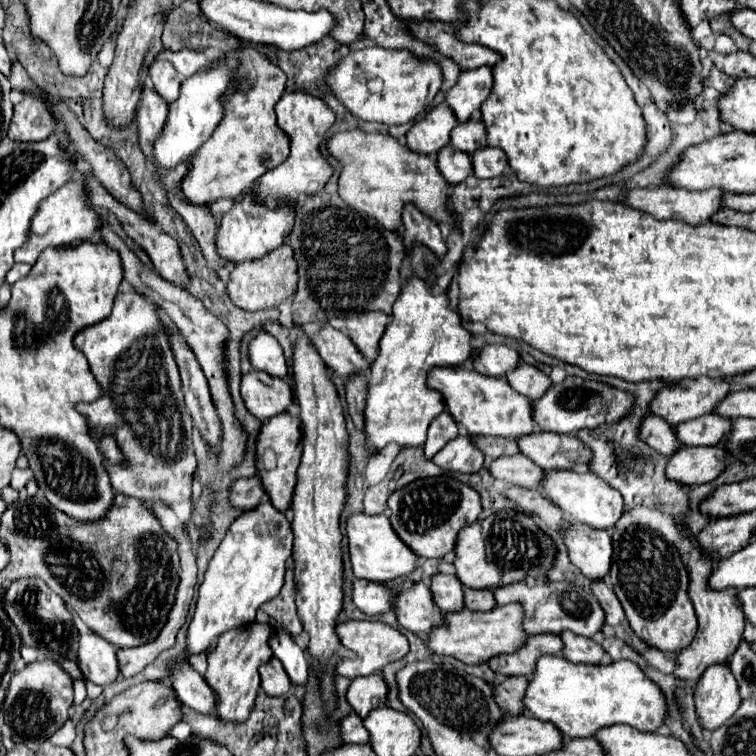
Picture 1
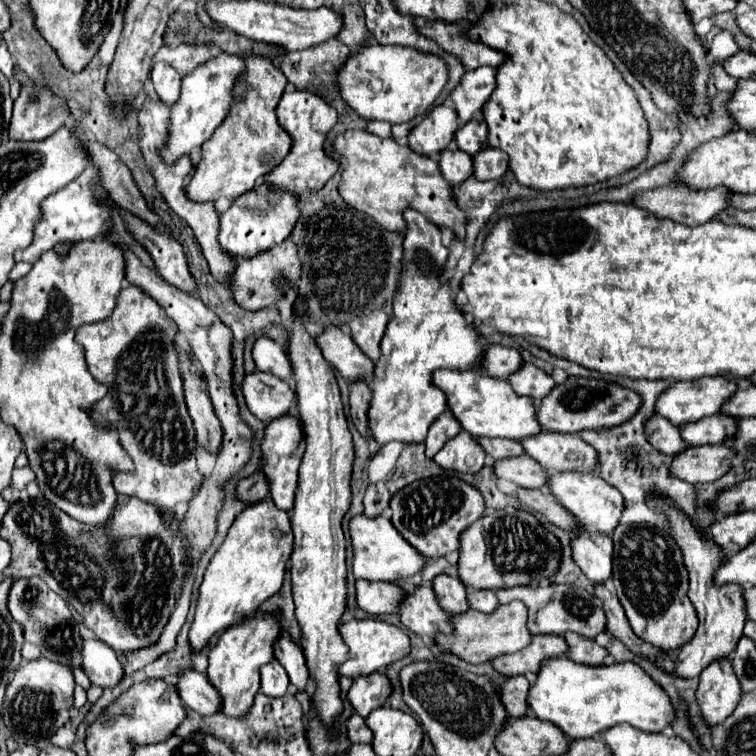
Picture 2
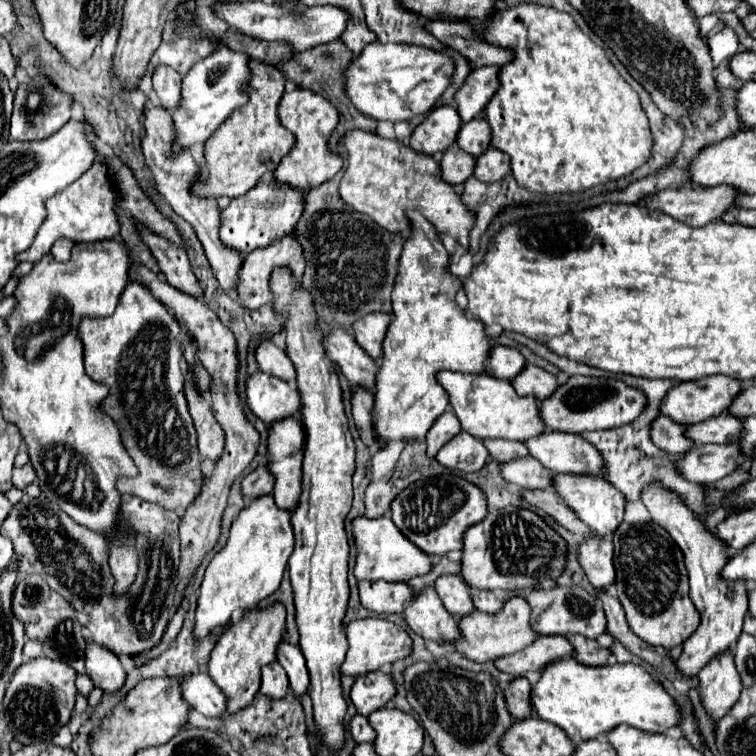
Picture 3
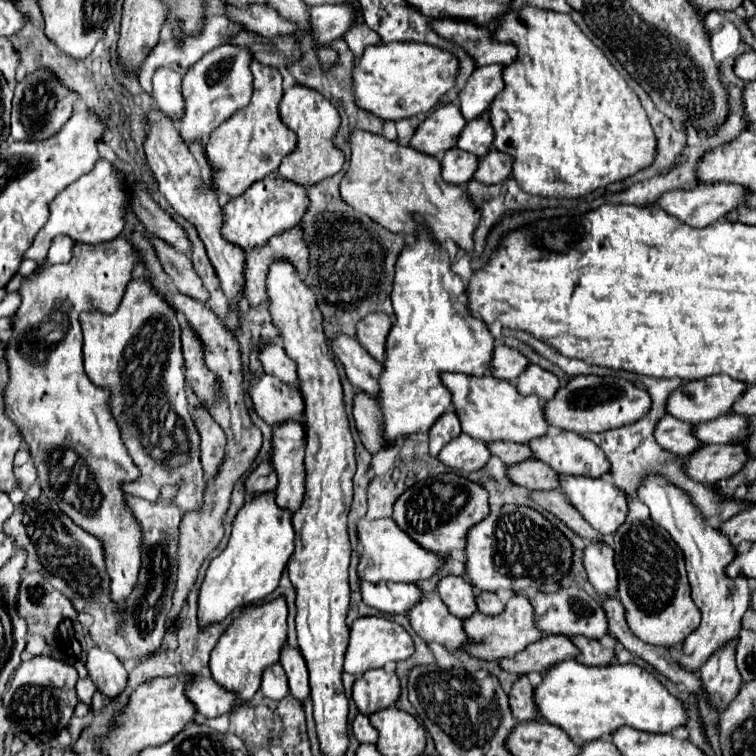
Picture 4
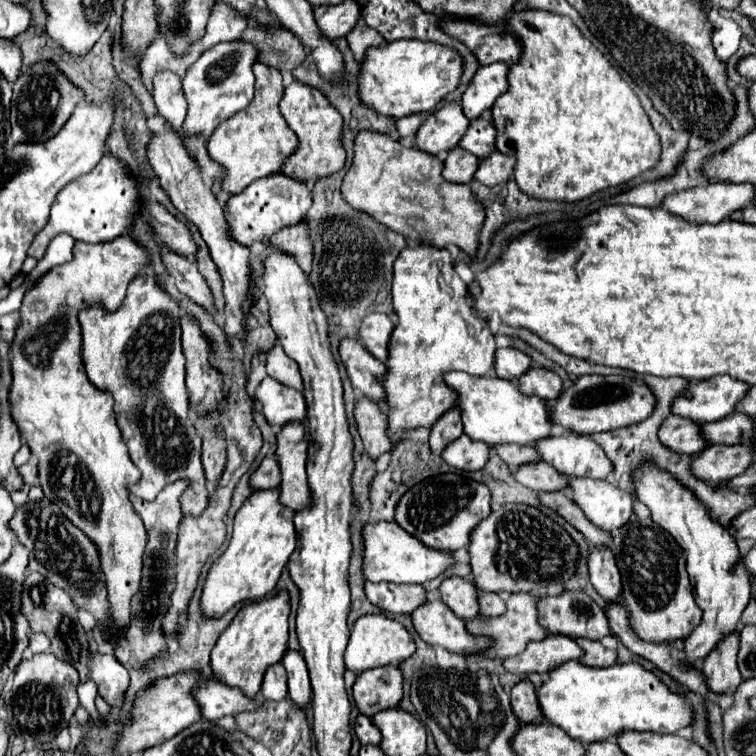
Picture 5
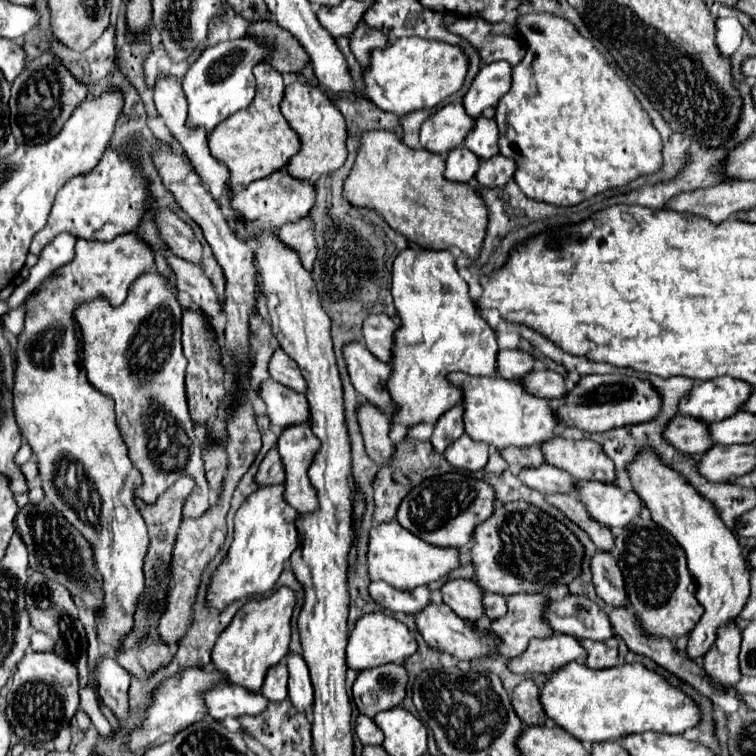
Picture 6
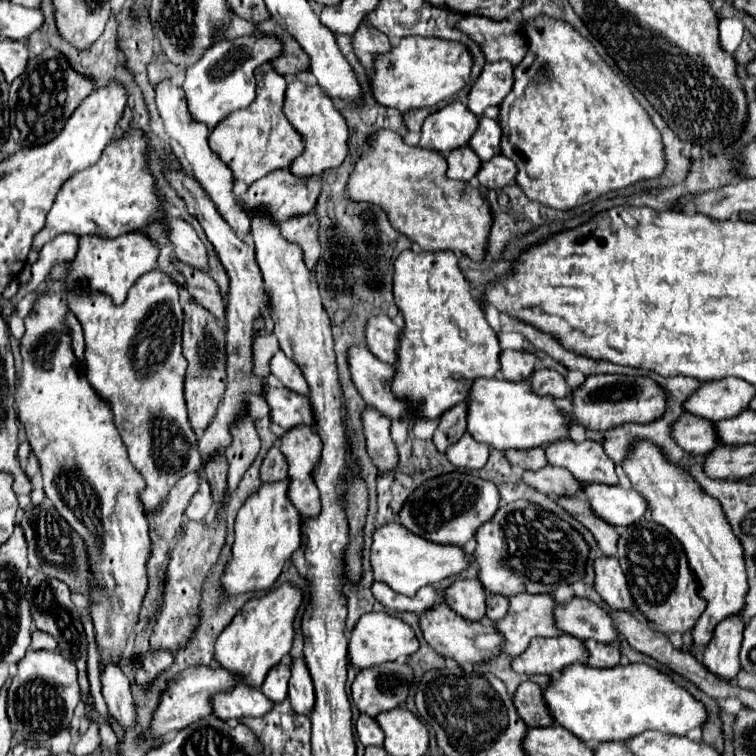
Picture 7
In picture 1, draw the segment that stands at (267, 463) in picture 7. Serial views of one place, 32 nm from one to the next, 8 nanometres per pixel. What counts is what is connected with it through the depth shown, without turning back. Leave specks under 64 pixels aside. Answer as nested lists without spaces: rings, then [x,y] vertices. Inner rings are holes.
[[[252,476],[252,478],[240,478],[232,484],[232,494],[230,494],[230,500],[234,506],[242,508],[242,510],[250,510],[254,508],[260,498],[266,496],[264,492],[264,486],[260,484],[260,476]]]

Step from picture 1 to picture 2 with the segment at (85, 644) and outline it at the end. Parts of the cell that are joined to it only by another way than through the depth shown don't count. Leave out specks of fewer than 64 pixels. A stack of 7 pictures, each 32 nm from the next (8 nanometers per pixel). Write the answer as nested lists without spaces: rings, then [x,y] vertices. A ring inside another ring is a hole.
[[[84,638],[82,658],[82,668],[92,684],[100,684],[102,688],[114,688],[124,678],[124,668],[118,660],[118,654],[96,638]]]

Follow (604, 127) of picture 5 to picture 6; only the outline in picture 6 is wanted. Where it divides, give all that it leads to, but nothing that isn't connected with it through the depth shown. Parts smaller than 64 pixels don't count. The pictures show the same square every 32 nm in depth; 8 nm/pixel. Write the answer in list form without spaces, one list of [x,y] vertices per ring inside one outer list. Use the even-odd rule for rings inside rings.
[[[550,14],[520,16],[518,32],[526,42],[526,56],[512,68],[510,92],[496,104],[496,124],[500,128],[500,154],[514,158],[514,180],[528,198],[568,208],[610,188],[622,188],[640,176],[652,176],[662,168],[658,130],[628,84],[590,40],[580,36],[568,20]]]

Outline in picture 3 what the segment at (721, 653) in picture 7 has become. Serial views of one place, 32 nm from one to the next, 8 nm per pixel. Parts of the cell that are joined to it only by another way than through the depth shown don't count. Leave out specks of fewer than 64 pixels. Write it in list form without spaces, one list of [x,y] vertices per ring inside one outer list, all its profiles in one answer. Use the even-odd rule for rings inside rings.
[[[732,652],[710,660],[704,670],[698,672],[698,680],[704,708],[714,720],[722,718],[732,708],[742,690],[740,676],[736,676],[736,666],[732,664]]]

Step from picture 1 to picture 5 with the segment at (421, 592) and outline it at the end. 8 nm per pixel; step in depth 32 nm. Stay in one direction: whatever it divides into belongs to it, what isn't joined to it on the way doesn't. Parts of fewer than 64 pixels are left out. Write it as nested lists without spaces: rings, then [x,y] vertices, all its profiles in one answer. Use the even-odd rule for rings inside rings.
[[[430,598],[426,604],[412,612],[414,628],[420,638],[430,646],[442,646],[460,656],[474,656],[488,648],[486,636],[472,636],[466,622],[458,618],[442,600]]]

